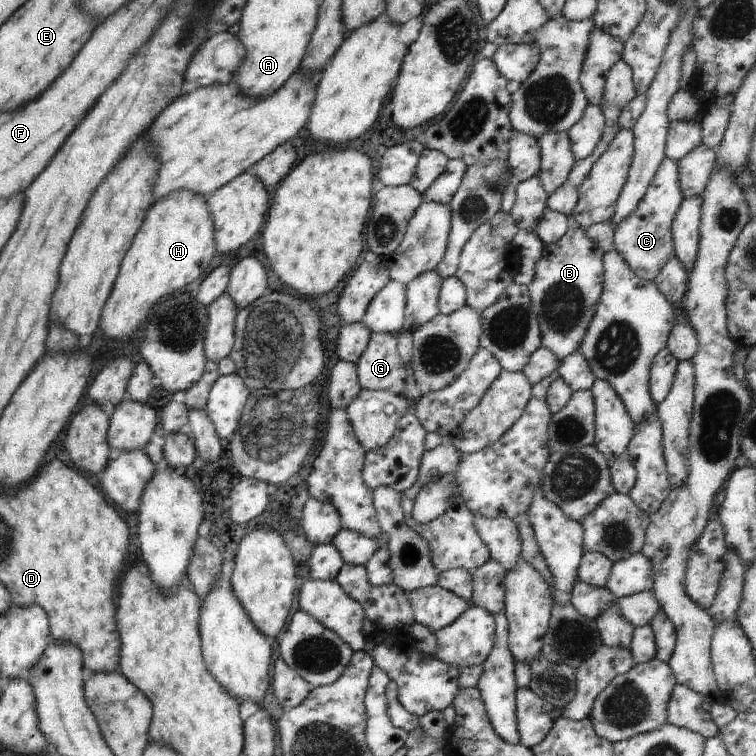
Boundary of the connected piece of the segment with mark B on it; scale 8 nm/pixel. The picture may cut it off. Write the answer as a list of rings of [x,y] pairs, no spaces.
[[[570,227],[558,240],[543,246],[542,257],[536,264],[532,281],[528,284],[532,309],[538,316],[541,347],[550,350],[561,362],[579,350],[588,326],[594,317],[595,305],[603,290],[603,255],[605,253],[578,227]]]

